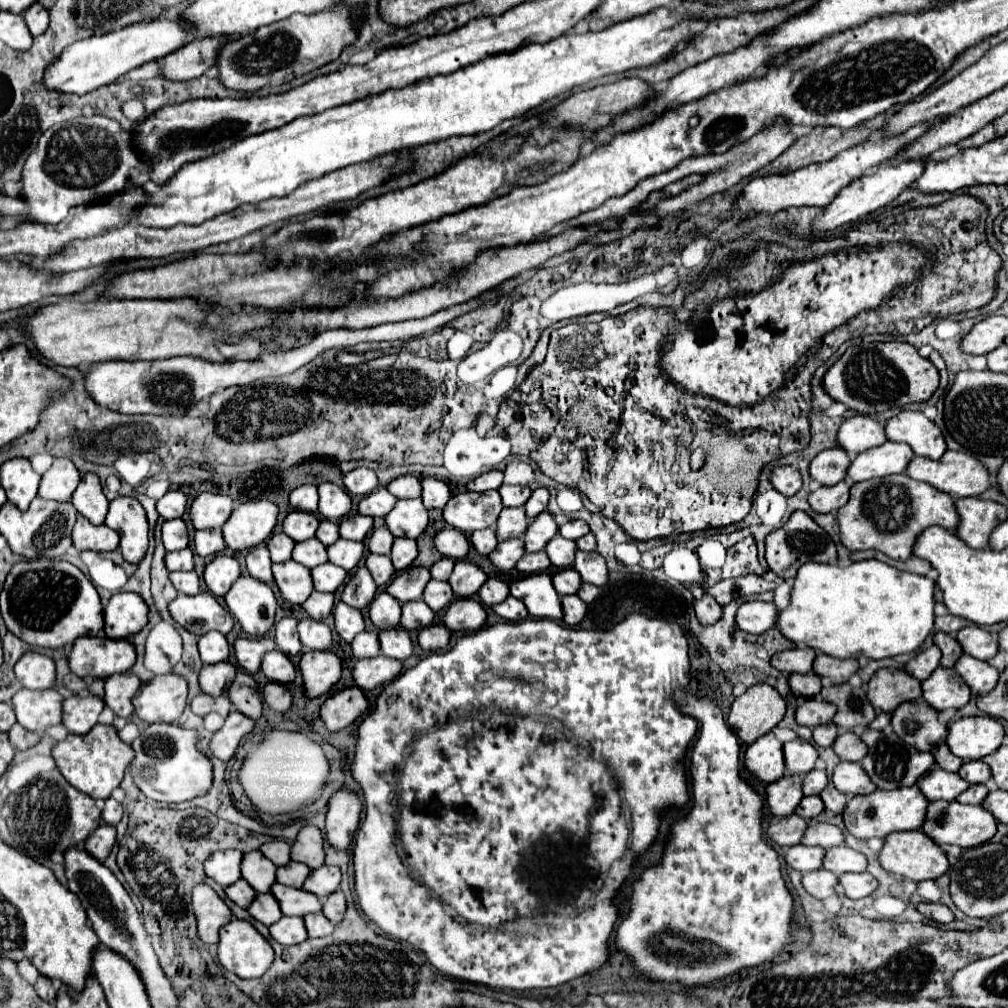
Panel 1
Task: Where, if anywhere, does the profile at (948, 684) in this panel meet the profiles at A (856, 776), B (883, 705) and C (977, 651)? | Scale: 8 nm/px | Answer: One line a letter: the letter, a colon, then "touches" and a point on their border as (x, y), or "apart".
A: apart
B: touches (920, 690)
C: apart

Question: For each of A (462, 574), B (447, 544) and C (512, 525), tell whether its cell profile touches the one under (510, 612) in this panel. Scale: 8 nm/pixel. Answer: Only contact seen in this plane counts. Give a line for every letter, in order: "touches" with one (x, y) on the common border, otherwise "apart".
A: apart
B: apart
C: apart

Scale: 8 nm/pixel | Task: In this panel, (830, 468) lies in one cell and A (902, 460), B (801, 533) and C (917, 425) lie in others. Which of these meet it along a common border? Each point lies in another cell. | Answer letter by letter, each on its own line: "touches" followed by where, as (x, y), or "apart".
A: touches (847, 467)
B: apart
C: apart

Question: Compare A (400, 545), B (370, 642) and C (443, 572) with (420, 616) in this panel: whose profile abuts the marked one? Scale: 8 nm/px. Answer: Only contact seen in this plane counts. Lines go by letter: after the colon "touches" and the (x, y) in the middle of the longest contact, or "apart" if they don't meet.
A: apart
B: apart
C: apart

